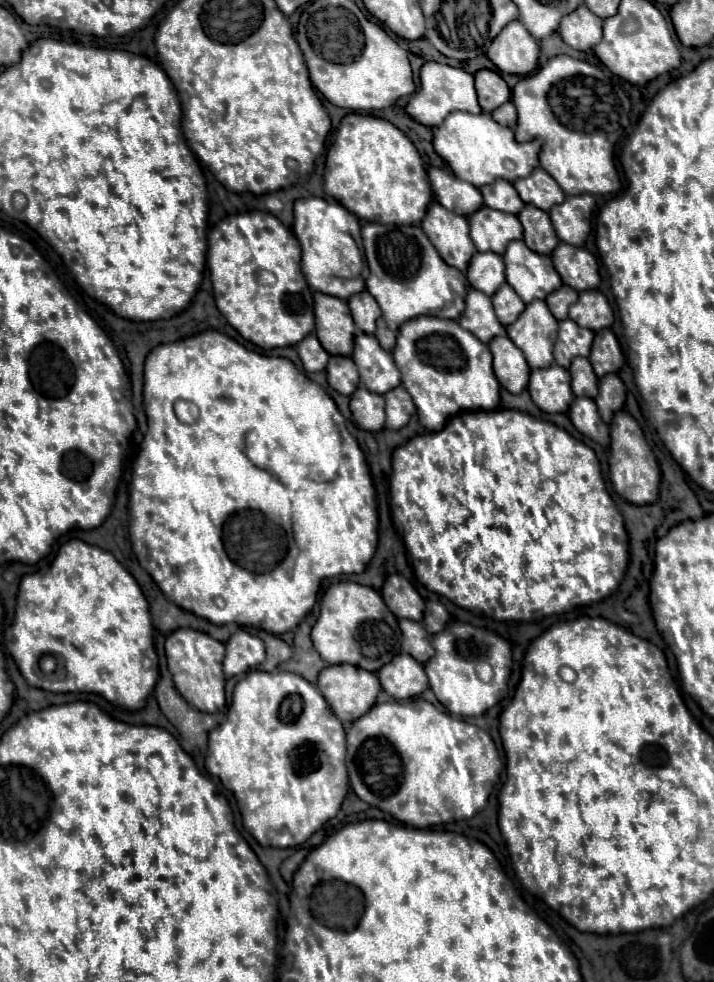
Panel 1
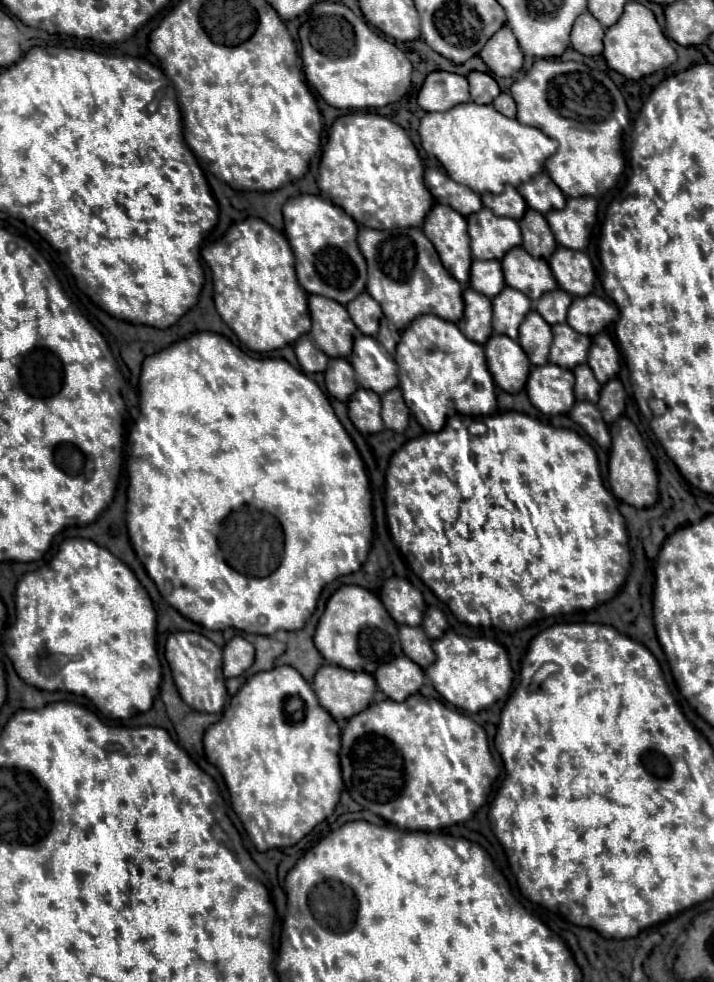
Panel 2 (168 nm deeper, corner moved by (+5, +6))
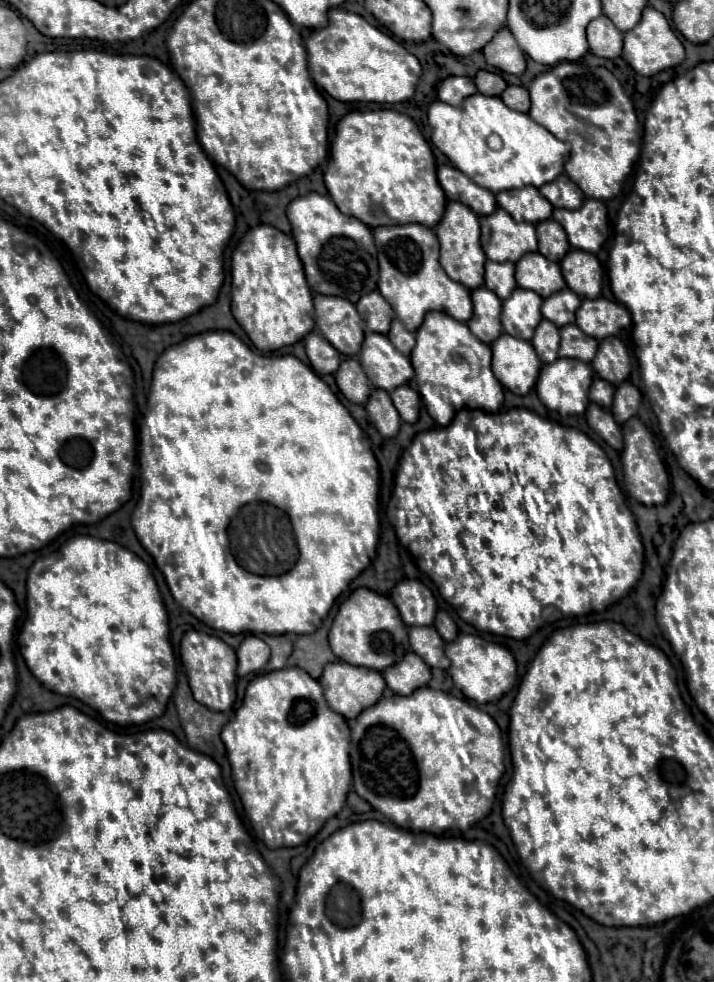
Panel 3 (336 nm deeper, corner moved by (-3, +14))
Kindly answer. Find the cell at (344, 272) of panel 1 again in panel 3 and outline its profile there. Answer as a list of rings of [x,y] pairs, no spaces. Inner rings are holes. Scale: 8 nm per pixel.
[[[317,192],[295,198],[287,208],[287,218],[293,228],[293,238],[305,270],[305,278],[313,292],[339,296],[357,304],[359,298],[377,290],[377,248],[369,226],[353,216],[345,216],[337,210],[329,196],[321,196]]]

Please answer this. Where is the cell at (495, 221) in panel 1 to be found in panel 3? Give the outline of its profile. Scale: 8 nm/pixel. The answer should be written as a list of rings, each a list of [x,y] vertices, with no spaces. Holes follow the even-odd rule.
[[[497,208],[491,216],[481,216],[481,244],[493,262],[517,262],[527,252],[537,252],[535,226],[515,222],[509,212]]]

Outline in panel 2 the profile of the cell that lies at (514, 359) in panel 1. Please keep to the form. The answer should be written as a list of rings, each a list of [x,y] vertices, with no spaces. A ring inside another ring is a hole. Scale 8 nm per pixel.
[[[493,334],[483,348],[495,384],[513,394],[523,390],[531,368],[523,348],[503,334]]]

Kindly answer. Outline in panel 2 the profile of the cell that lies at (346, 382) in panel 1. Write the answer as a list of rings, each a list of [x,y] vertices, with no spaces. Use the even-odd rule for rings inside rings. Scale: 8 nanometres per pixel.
[[[347,358],[329,360],[329,366],[325,370],[325,386],[329,394],[341,402],[347,402],[347,398],[357,390],[353,366],[349,366]]]

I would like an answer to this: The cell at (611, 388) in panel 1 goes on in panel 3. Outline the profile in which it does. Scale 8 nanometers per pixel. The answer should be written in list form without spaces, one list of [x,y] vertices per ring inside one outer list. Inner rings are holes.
[[[623,382],[615,390],[615,400],[613,400],[611,412],[617,418],[617,422],[623,424],[637,414],[639,404],[641,404],[641,392],[631,382]]]

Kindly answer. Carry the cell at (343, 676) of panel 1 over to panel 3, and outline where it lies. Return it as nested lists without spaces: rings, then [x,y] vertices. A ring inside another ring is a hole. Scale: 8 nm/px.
[[[331,662],[331,664],[327,664],[327,670],[323,670],[323,676],[319,678],[319,682],[323,686],[325,700],[327,700],[329,708],[333,712],[345,716],[347,720],[357,718],[357,714],[361,714],[361,710],[373,706],[373,702],[377,702],[383,696],[383,690],[385,690],[385,680],[383,680],[381,672],[351,666],[347,662]]]

